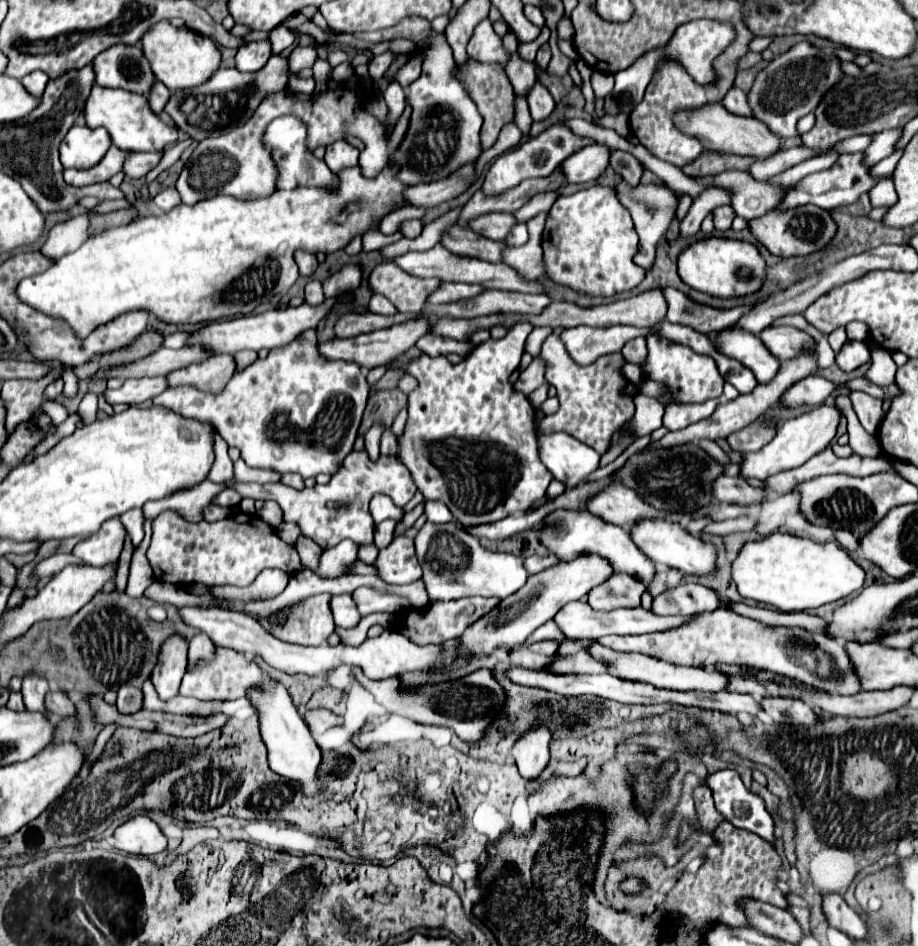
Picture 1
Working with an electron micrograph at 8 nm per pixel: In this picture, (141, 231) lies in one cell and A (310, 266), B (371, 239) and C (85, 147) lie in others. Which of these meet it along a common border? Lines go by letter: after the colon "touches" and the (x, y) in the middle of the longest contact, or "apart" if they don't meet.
A: touches (294, 258)
B: touches (369, 229)
C: apart

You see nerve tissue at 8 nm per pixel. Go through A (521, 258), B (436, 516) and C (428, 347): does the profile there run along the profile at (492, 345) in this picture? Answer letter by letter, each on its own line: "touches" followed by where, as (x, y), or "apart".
A: apart
B: touches (445, 504)
C: touches (433, 356)

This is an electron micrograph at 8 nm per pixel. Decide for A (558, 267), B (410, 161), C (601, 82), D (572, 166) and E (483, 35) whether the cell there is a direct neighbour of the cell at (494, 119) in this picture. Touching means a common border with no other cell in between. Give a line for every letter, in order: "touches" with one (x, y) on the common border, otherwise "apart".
A: apart
B: touches (475, 104)
C: apart
D: apart
E: touches (482, 63)

